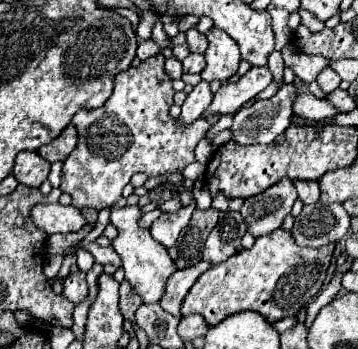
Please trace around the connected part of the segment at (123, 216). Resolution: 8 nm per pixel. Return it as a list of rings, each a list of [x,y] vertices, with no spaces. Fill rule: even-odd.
[[[122,206],[122,208],[114,208],[110,214],[110,222],[118,228],[118,236],[112,242],[114,250],[118,252],[118,256],[122,258],[122,268],[126,272],[126,280],[132,284],[132,288],[136,290],[136,294],[142,298],[144,304],[154,304],[162,300],[162,292],[166,292],[166,280],[168,276],[172,276],[178,268],[174,264],[174,260],[170,258],[168,250],[158,244],[148,230],[142,230],[138,226],[138,218],[142,216],[138,206]]]

